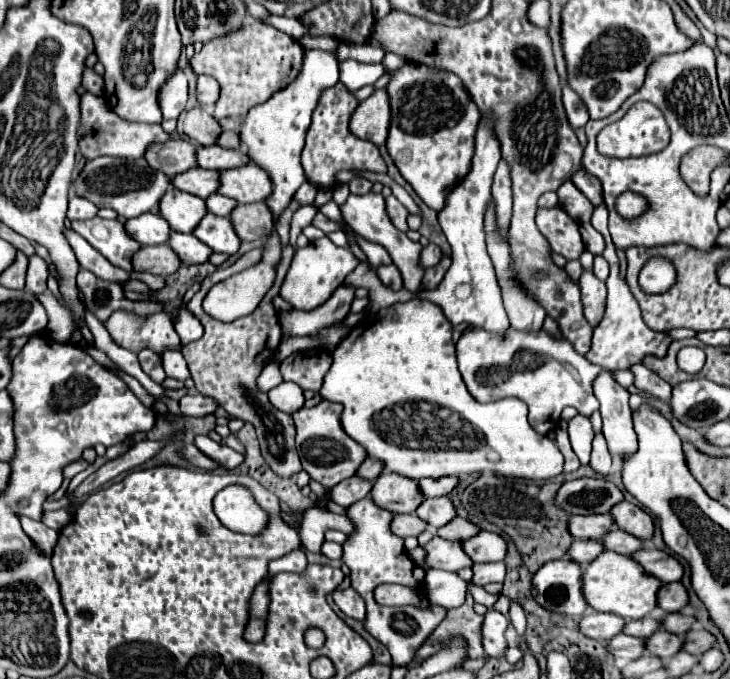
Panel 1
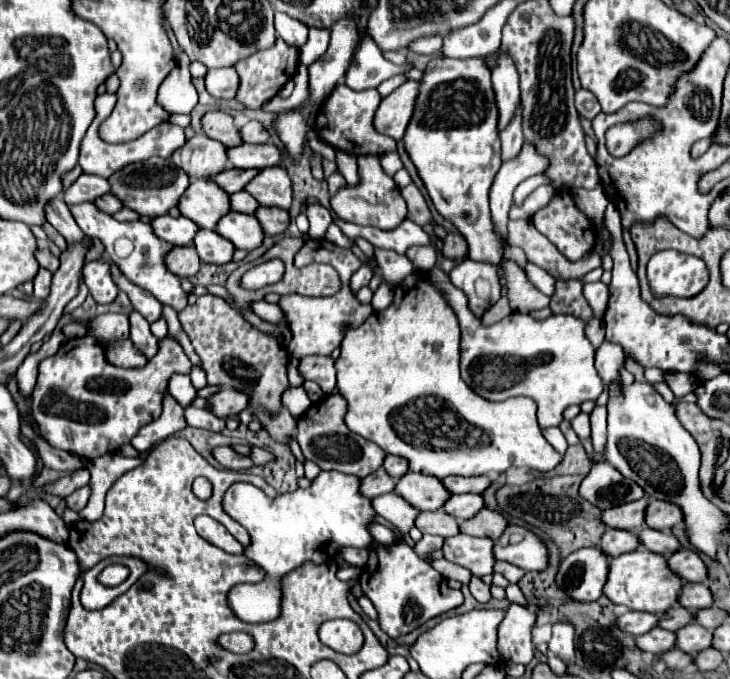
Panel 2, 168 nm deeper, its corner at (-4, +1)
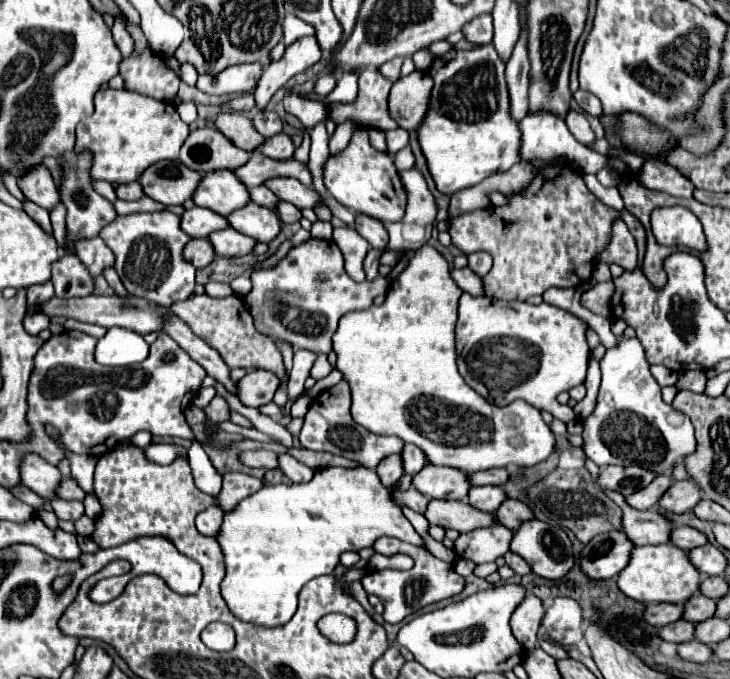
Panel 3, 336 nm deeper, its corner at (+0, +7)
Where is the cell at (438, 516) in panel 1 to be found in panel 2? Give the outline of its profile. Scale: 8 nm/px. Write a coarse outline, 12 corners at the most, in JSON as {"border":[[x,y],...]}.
{"border":[[475,493],[451,495],[445,513],[465,521],[483,509]]}

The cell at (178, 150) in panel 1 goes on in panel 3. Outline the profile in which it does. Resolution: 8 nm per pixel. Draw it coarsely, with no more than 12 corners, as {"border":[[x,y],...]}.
{"border":[[219,129],[189,133],[179,157],[193,171],[237,169],[249,153]]}

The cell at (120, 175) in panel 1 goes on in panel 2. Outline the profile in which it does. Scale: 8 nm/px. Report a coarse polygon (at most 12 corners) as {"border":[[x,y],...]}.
{"border":[[167,159],[125,165],[111,195],[141,217],[165,215],[189,185]]}

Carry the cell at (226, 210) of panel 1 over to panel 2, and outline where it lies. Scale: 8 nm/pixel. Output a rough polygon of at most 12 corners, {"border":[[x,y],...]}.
{"border":[[247,191],[231,195],[231,211],[253,213],[259,203]]}

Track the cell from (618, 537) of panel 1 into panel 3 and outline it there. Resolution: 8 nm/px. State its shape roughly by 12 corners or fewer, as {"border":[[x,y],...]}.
{"border":[[675,527],[671,539],[685,551],[707,543],[693,527]]}

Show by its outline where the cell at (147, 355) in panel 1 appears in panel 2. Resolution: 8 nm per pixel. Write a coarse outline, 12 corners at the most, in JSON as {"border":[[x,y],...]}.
{"border":[[131,313],[133,347],[147,359],[155,355],[159,339],[149,321]]}

